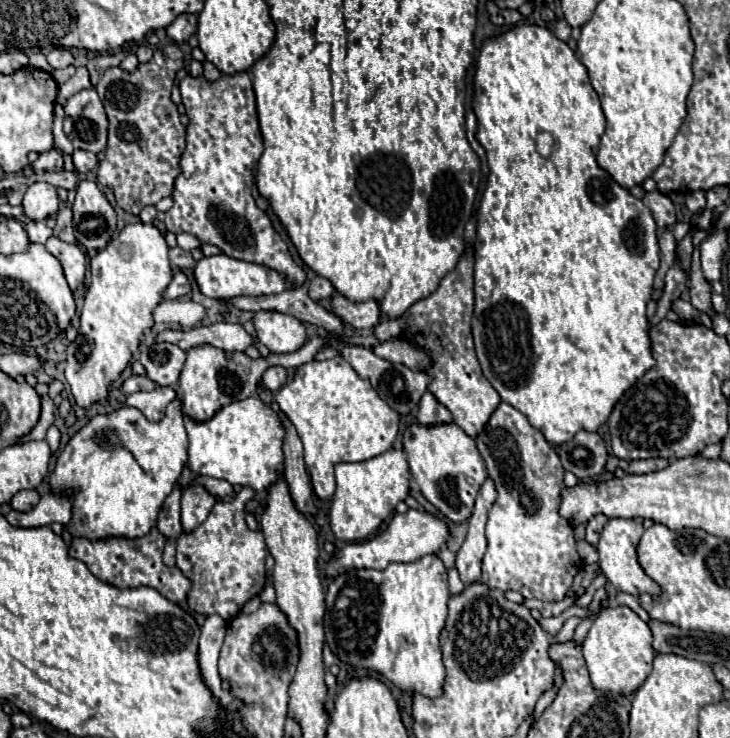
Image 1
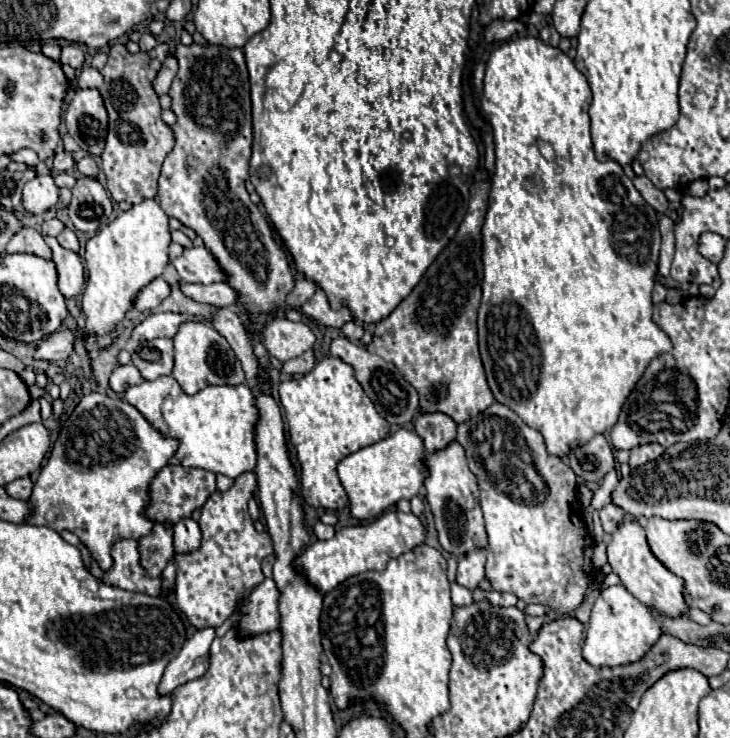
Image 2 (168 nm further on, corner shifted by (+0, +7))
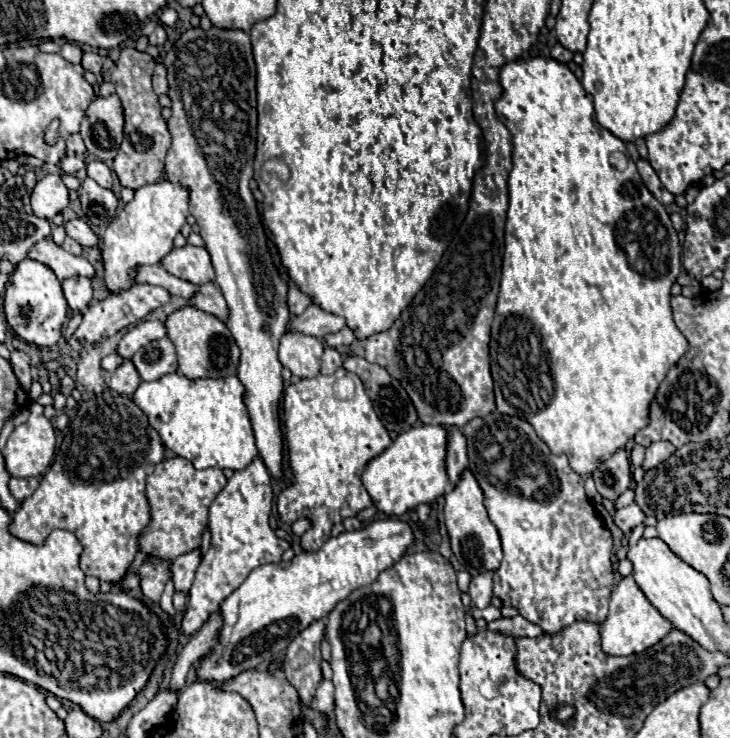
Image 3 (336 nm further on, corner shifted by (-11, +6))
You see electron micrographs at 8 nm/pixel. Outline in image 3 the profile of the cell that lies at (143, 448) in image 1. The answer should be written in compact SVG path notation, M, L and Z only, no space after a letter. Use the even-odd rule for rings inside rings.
M106 391L86 399L80 403L78 413L70 423L70 431L66 433L52 467L42 477L40 487L28 499L24 499L20 509L12 515L12 533L22 541L40 545L44 543L44 537L56 527L72 531L84 545L84 553L80 557L80 567L84 573L94 575L100 581L120 583L140 549L140 537L152 521L146 499L146 477L164 459L166 447L160 435L156 429L152 429L144 411L130 397Z

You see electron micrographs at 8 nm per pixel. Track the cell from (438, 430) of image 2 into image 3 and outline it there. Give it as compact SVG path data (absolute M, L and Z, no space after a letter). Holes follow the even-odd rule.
M448 427L448 447L446 447L446 467L450 483L456 485L460 473L468 467L466 457L466 437L458 427Z

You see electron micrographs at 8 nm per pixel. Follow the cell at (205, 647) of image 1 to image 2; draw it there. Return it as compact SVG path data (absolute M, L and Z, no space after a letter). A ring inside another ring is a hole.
M213 628L197 630L181 648L181 652L167 664L161 684L157 686L159 696L171 694L177 686L201 678L209 668L209 646L215 638Z

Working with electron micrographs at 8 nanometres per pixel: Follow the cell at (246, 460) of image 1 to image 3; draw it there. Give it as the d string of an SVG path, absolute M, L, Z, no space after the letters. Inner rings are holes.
M170 373L160 381L140 383L134 403L148 415L164 445L178 457L188 459L196 469L218 467L240 471L258 457L244 393L246 389L238 377L192 381L180 373Z

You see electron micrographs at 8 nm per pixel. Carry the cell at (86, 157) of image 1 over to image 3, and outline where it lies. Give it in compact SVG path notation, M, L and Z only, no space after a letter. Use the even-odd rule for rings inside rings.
M88 161L88 165L86 165L86 169L88 169L88 177L92 177L98 185L102 185L102 187L112 187L112 171L110 171L110 167L106 165L106 163L102 163L102 161Z

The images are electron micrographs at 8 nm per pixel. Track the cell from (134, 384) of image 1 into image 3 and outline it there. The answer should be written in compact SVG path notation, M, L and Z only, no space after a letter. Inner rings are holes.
M124 361L124 363L112 373L108 385L110 385L110 389L114 389L114 391L120 393L120 395L132 395L132 393L138 389L140 383L142 383L142 379L140 379L136 367L132 365L132 361Z

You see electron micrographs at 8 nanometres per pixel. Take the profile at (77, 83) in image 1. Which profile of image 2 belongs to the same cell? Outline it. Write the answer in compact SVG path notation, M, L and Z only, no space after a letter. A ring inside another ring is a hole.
M85 66L85 68L77 74L77 89L99 89L103 84L103 76L100 74L99 70L93 68L93 66Z

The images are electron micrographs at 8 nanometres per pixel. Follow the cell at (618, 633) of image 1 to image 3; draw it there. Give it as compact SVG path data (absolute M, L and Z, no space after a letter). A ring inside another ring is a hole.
M628 575L612 589L610 611L608 611L608 615L606 615L604 623L602 623L602 631L600 631L600 635L602 635L602 651L606 655L612 655L612 657L624 657L624 655L642 653L648 647L662 641L672 629L674 629L674 625L670 621L666 621L652 607L652 603L644 597L640 587L636 585L634 577Z

